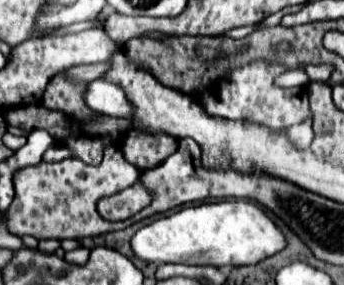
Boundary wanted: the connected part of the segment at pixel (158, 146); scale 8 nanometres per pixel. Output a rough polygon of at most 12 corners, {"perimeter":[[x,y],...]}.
{"perimeter":[[127,131],[123,157],[139,171],[153,169],[177,151],[165,133]]}

